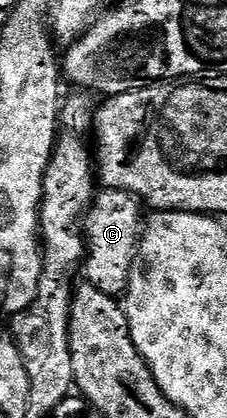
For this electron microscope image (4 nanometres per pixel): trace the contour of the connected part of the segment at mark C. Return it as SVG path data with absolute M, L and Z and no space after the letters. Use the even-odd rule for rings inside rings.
M105 188L96 195L86 214L86 260L82 270L88 276L85 277L87 284L114 298L128 292L128 284L138 265L142 226L146 221L146 217L140 214L140 205L141 198L132 193Z

